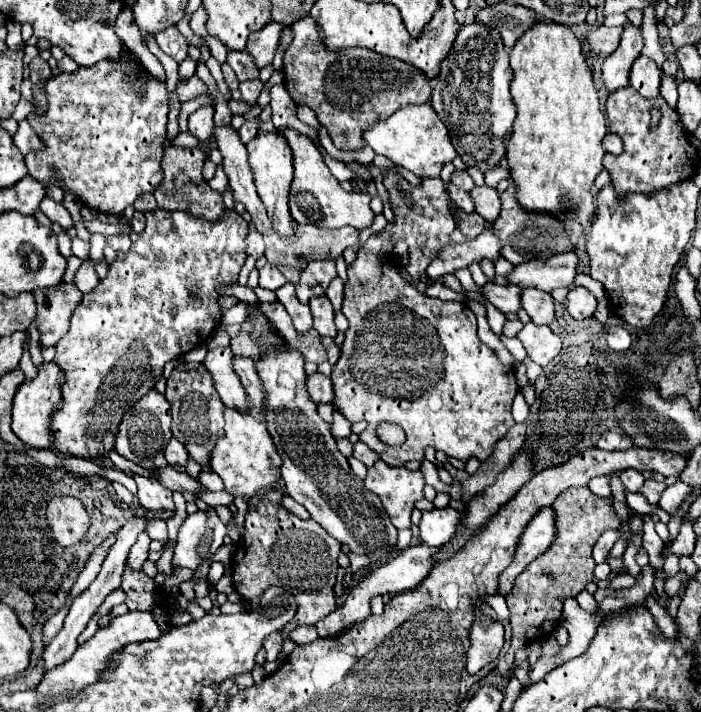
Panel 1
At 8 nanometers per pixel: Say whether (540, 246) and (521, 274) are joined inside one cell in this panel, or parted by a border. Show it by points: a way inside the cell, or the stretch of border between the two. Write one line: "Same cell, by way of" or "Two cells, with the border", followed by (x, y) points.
Two cells, with the border (515, 266), (522, 264), (523, 262), (549, 259), (551, 256), (560, 253), (567, 253), (573, 250)

